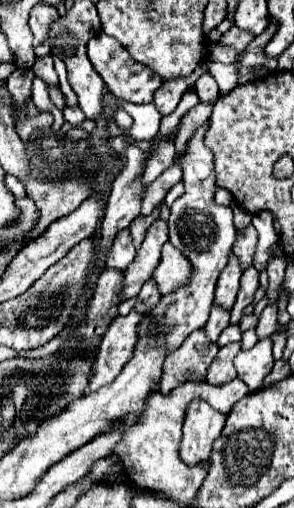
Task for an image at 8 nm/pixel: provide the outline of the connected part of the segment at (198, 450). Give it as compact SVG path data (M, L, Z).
M191 401L185 415L183 439L179 447L179 457L183 463L193 467L207 461L213 449L213 441L221 435L223 425L225 415L215 411L207 401Z

